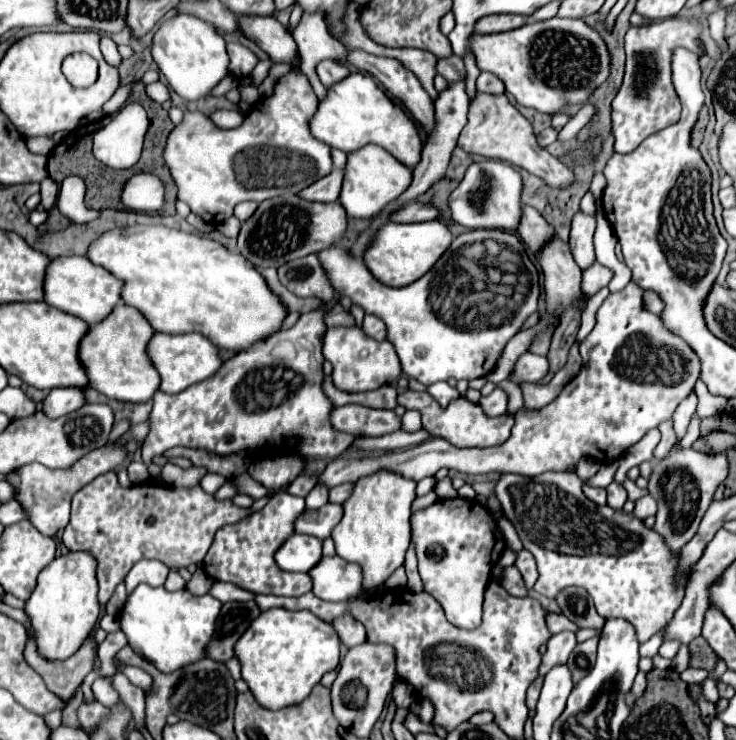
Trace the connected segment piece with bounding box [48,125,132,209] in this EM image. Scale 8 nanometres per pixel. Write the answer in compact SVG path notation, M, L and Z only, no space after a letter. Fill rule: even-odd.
M82 125L76 131L68 133L66 139L54 147L54 151L48 157L48 173L50 177L60 185L64 177L78 175L86 183L86 207L88 209L104 209L104 205L116 205L116 183L122 181L122 177L132 175L130 171L114 171L106 165L98 163L92 155L92 125Z

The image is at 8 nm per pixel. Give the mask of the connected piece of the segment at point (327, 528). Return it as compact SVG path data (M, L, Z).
M326 503L318 511L306 509L302 519L298 519L298 523L296 523L296 533L312 535L312 537L318 537L320 541L324 541L332 535L332 529L338 525L340 519L342 519L342 505Z

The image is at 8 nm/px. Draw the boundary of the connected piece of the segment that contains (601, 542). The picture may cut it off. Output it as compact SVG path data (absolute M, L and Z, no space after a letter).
M542 473L542 475L536 475L536 477L522 477L522 475L502 475L502 479L496 483L496 497L500 499L500 505L502 505L502 511L504 511L504 517L516 527L518 531L518 537L524 545L524 549L528 549L534 557L536 557L536 563L538 563L538 581L534 585L534 591L540 593L540 595L546 595L550 599L554 599L554 595L558 591L562 591L564 587L570 587L570 585L578 585L578 587L584 587L592 599L594 599L594 605L596 605L596 611L600 617L604 619L614 619L614 617L622 617L622 619L628 619L634 627L636 627L636 633L638 633L638 641L640 643L646 643L652 635L656 635L662 627L666 627L666 623L670 623L670 619L674 617L674 611L682 605L682 599L684 599L684 591L686 591L686 585L692 577L692 569L688 571L682 571L678 567L680 563L680 551L670 551L670 547L666 545L666 541L662 539L660 533L656 533L654 529L646 527L644 521L636 519L632 513L624 513L624 511L614 511L612 507L604 505L604 507L598 507L596 503L592 503L584 493L582 493L582 481L576 473Z

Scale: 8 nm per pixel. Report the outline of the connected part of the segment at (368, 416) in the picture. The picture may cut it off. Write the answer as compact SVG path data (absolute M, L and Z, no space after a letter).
M358 405L336 407L332 423L338 431L368 435L368 437L380 437L402 429L402 419L394 411L388 409L380 411L380 409L368 409Z

